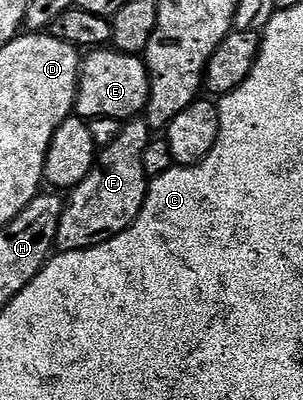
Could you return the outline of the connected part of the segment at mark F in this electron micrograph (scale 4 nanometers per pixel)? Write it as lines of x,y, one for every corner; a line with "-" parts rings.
130,119
119,134
96,155
96,163
81,184
70,191
55,236
60,251
83,251
108,242
131,226
144,206
149,179
142,167
142,153
151,141
146,119

